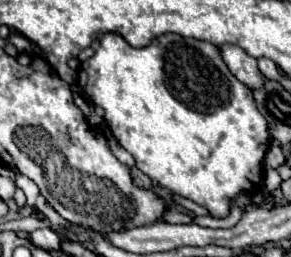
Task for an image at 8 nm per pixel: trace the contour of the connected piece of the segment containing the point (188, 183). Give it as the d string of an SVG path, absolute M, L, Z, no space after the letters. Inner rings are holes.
M108 32L102 36L94 56L80 64L78 86L94 106L104 108L104 120L112 134L134 156L144 174L170 192L208 208L212 216L226 216L230 198L260 186L262 158L270 144L266 120L254 104L252 90L236 80L214 44L162 34L144 48L132 48L122 36Z

